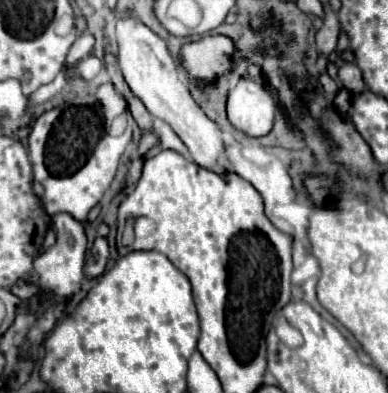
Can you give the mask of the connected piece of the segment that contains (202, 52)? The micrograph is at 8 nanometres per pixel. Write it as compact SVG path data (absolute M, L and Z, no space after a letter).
M205 35L181 49L181 61L193 77L213 83L215 77L229 73L233 49L235 45L229 37Z

